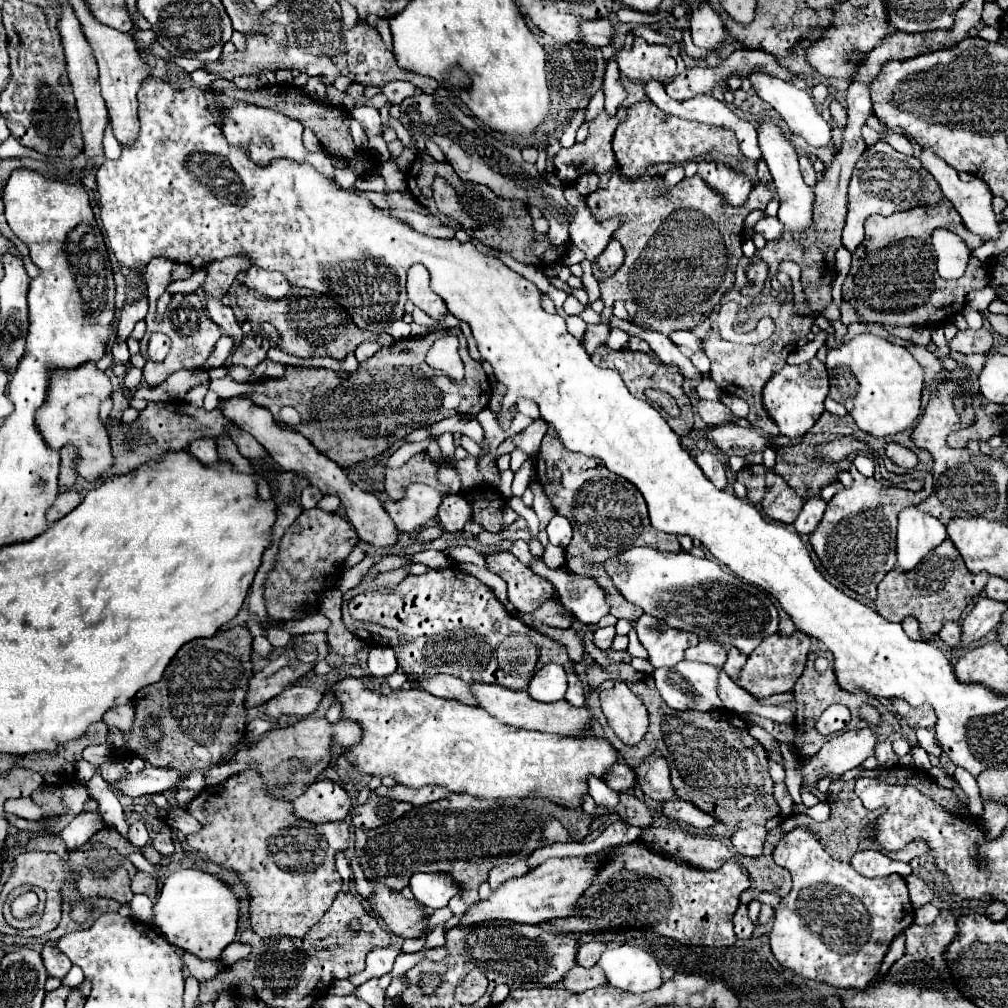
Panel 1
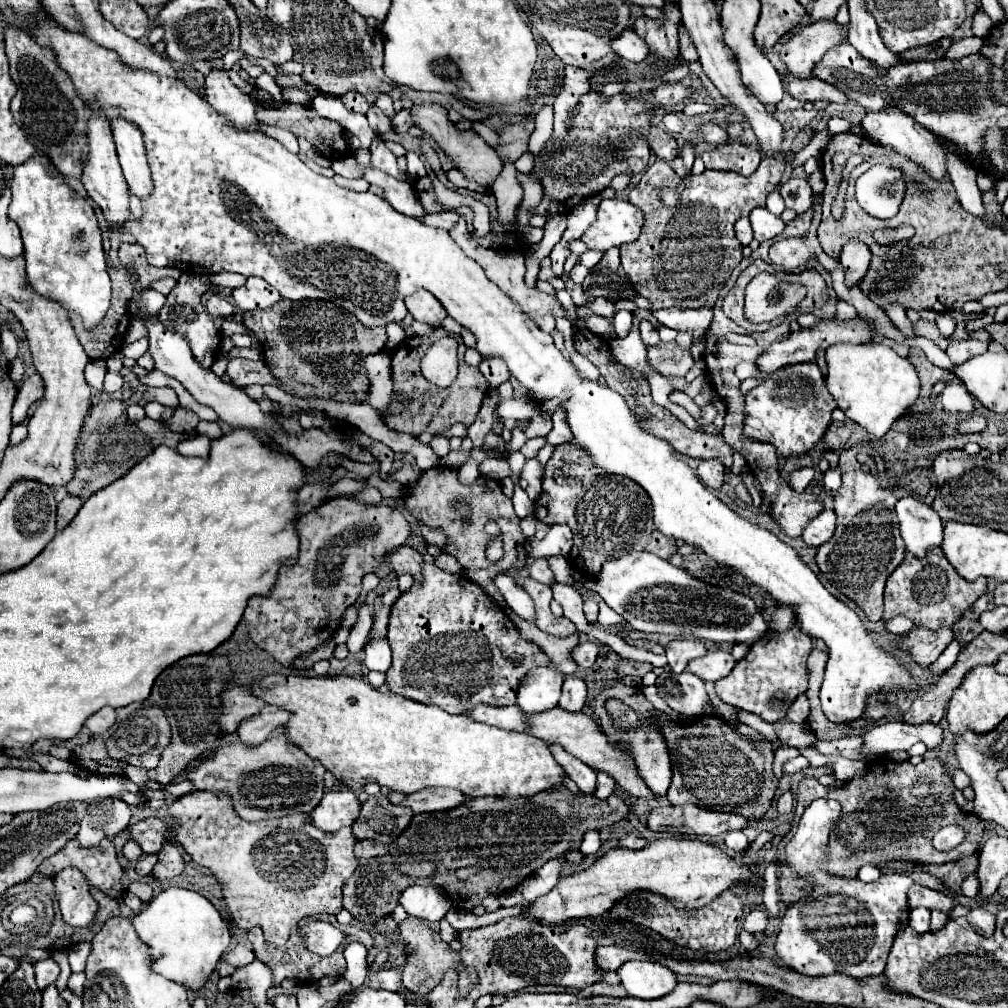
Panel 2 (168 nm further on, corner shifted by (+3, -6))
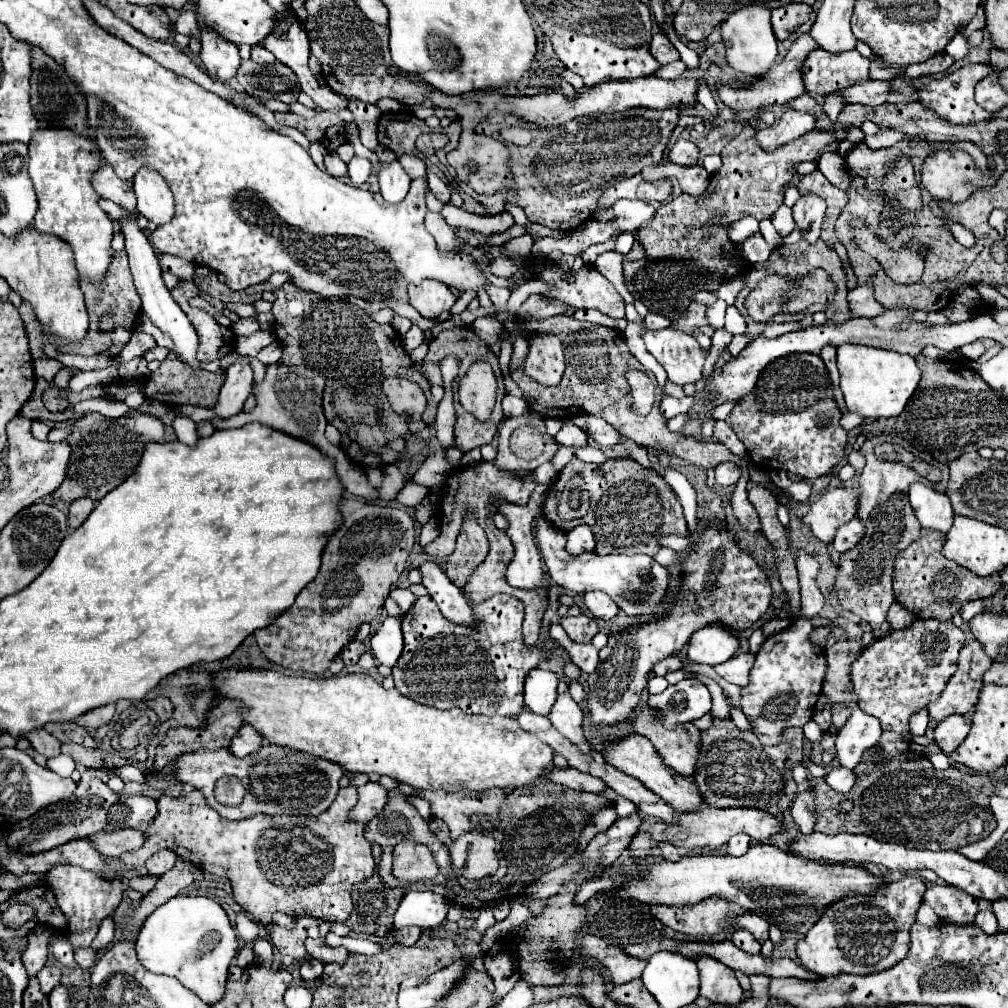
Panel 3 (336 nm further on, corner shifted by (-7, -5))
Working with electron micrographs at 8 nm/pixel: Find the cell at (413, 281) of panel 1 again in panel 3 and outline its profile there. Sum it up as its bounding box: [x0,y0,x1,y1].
[408,280,456,320]

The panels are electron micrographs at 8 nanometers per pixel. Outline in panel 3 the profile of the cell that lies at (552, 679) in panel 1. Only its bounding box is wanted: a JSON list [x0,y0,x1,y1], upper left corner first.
[524,668,560,716]

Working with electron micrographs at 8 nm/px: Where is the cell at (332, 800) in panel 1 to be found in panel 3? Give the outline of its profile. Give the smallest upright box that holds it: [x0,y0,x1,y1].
[348,782,386,824]

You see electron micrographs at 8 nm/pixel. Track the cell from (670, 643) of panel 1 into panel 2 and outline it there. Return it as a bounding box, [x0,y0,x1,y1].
[666,639,708,673]

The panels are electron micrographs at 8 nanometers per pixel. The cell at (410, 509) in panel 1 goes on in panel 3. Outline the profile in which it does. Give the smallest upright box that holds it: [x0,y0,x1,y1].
[254,498,414,674]

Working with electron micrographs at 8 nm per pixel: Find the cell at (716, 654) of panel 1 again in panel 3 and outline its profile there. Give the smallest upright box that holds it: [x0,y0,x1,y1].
[714,652,754,686]

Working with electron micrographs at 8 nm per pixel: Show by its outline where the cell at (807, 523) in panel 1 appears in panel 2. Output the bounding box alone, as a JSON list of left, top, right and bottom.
[802,509,836,547]

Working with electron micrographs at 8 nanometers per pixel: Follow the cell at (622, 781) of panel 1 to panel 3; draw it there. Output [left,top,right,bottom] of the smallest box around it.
[548,768,608,794]

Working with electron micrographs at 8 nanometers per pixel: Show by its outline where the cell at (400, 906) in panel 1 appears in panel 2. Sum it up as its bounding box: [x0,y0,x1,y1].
[400,917,476,995]

